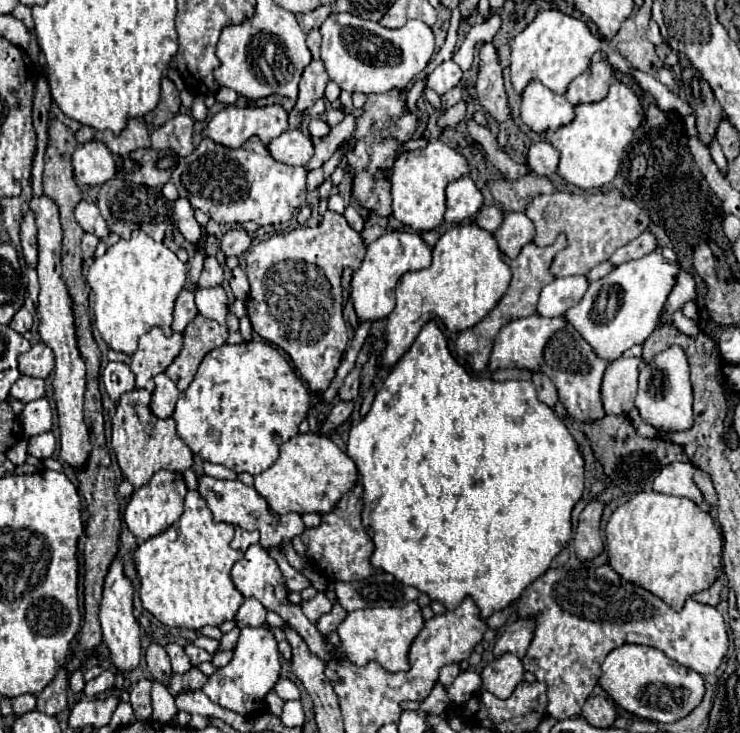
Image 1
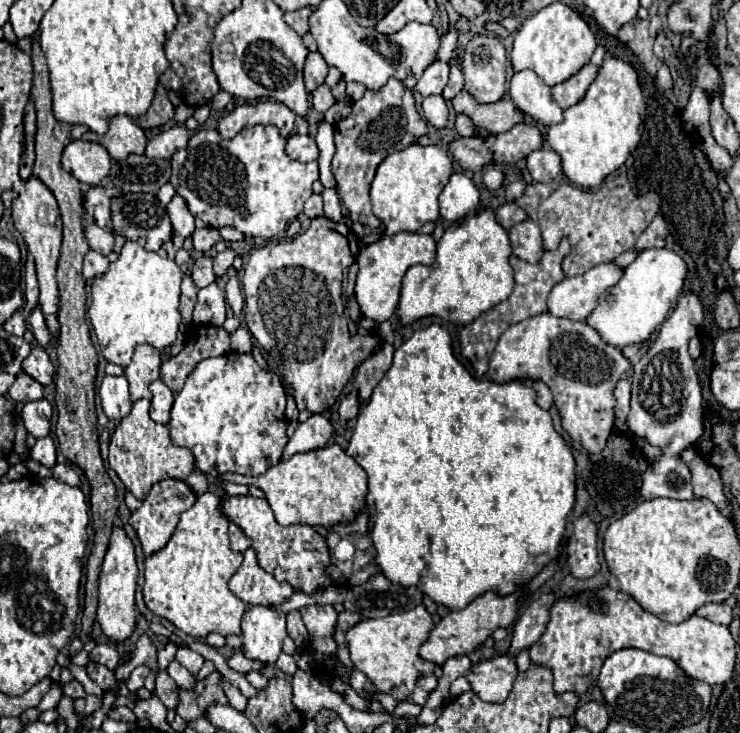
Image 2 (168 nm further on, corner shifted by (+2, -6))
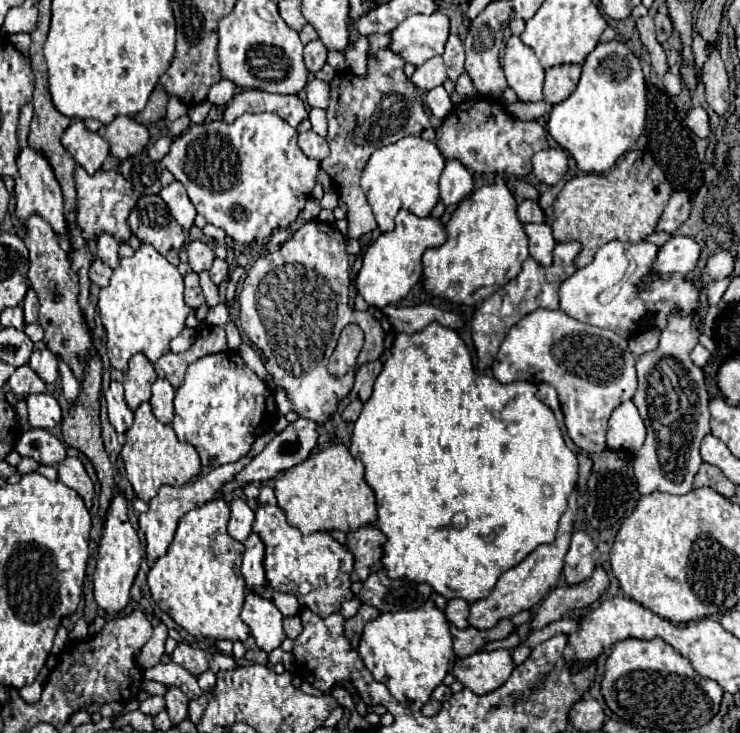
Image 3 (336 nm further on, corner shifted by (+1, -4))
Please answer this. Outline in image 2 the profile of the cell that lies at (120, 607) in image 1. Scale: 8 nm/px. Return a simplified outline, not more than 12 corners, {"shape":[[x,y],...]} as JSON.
{"shape":[[114,528],[100,572],[98,622],[110,642],[136,626],[134,546]]}

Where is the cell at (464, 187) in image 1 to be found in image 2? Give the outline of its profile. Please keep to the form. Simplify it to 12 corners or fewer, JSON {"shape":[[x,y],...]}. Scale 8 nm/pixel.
{"shape":[[452,174],[440,194],[448,222],[476,212],[480,192],[466,174]]}

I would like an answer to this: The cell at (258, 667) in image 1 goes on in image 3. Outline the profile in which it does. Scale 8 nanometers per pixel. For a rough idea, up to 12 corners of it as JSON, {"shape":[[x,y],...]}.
{"shape":[[257,592],[245,596],[241,620],[265,652],[285,640],[283,614]]}

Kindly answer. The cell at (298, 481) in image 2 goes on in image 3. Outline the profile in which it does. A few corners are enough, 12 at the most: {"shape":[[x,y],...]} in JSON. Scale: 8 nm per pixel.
{"shape":[[339,444],[275,478],[287,522],[355,532],[377,520],[363,462]]}

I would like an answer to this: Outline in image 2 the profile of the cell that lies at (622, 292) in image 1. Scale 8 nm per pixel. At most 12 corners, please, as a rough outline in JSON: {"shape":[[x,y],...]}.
{"shape":[[644,250],[586,324],[616,348],[640,344],[680,296],[686,262]]}

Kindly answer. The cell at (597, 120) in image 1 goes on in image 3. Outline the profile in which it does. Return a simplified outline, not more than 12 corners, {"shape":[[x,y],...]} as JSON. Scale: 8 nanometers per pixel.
{"shape":[[639,56],[585,58],[547,122],[585,172],[607,172],[645,128]]}

